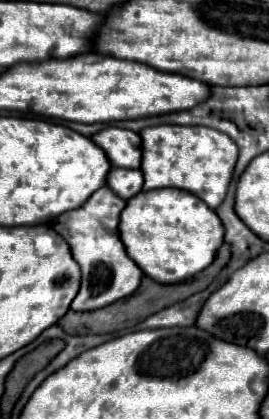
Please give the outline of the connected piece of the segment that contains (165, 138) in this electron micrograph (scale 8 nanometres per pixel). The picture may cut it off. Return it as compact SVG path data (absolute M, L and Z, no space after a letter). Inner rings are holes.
M197 125L145 127L139 135L143 139L141 171L145 177L145 191L159 187L177 187L201 197L211 209L219 207L219 203L225 199L237 161L237 145L231 137L217 129Z

